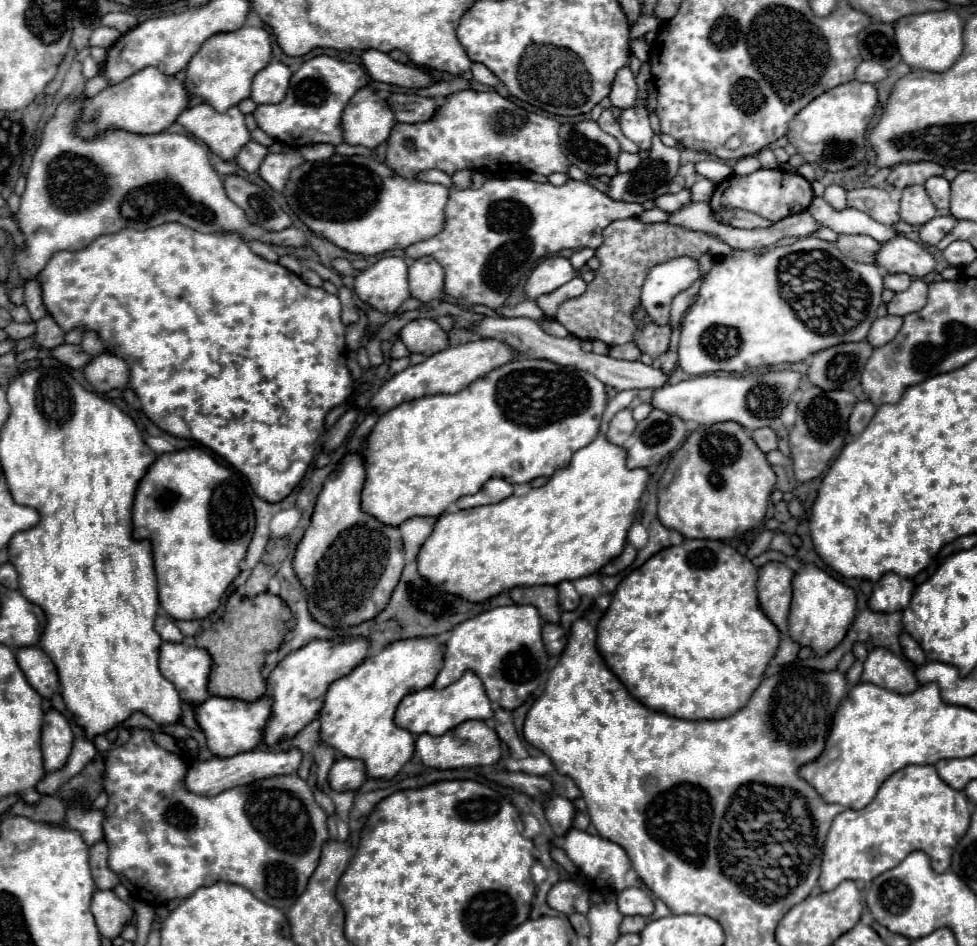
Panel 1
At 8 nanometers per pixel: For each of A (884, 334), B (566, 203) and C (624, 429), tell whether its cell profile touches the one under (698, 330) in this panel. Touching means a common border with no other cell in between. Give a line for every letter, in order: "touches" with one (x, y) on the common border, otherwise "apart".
A: touches (870, 327)
B: apart
C: apart

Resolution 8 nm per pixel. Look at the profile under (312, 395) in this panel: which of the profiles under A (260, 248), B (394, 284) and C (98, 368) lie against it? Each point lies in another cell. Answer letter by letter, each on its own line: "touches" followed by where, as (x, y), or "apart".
A: touches (259, 255)
B: apart
C: touches (126, 363)

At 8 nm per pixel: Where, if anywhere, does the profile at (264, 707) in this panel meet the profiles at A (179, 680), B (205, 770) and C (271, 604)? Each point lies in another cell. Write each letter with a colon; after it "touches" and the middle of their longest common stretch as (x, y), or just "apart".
A: touches (202, 702)
B: touches (235, 753)
C: touches (238, 699)

